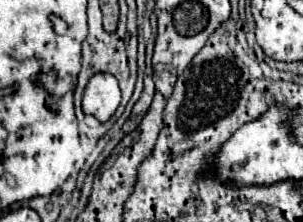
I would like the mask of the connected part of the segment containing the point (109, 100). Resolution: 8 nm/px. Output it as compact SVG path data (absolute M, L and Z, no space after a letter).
M99 72L89 80L83 94L83 112L95 116L99 122L107 122L121 102L121 90L115 76Z

